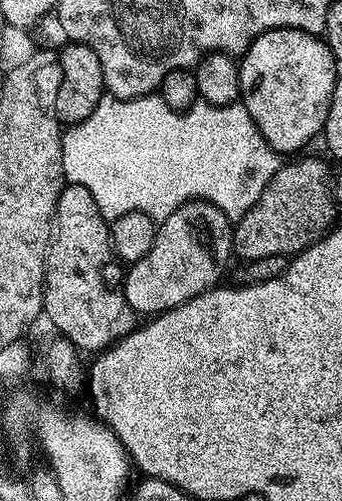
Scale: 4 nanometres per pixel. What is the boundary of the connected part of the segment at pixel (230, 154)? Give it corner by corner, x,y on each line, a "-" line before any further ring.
104,95
101,103
97,103
93,115
89,115
89,119
70,126
63,133
64,178
72,185
85,187
89,191
89,195
93,195
93,199
97,199
99,213
109,223
116,221
118,217
125,215
129,211
145,211
145,215
149,215
158,223
164,221
173,211
177,211
177,207
181,207
186,201
194,201
196,199
210,201
212,205
216,205
229,219
241,218
245,215
245,211
249,211
249,207
253,207
253,203
257,203
261,191
265,191
269,179
273,179
273,175
278,171
280,164
280,154
274,153
269,147
269,143
265,143
261,131
257,131
249,111
241,103
234,105
210,105
209,102
200,99
190,109
180,111
168,107
163,102
162,97
158,95
134,97
131,101
123,101
119,97

